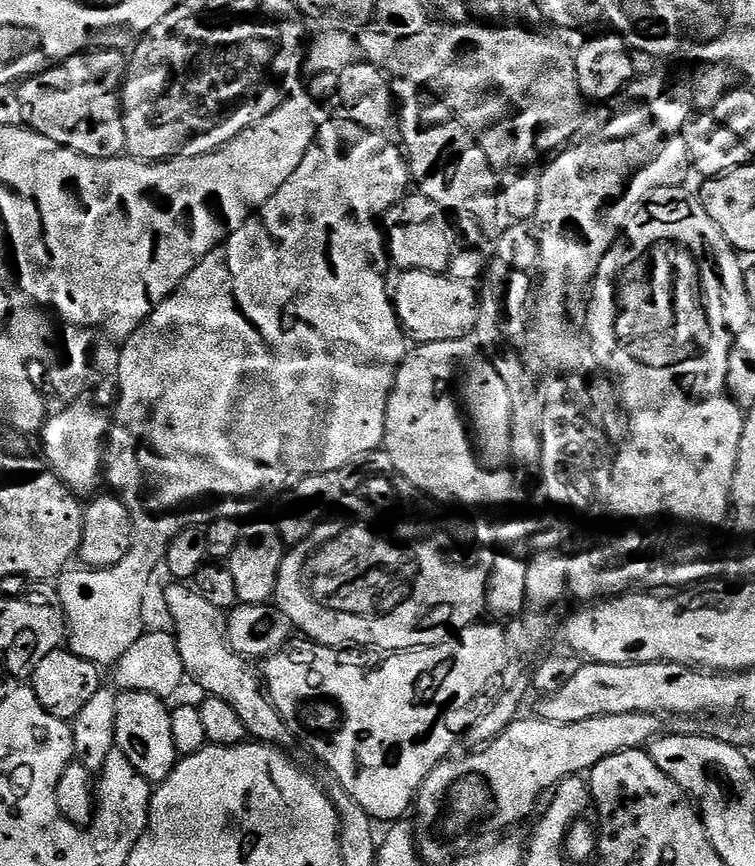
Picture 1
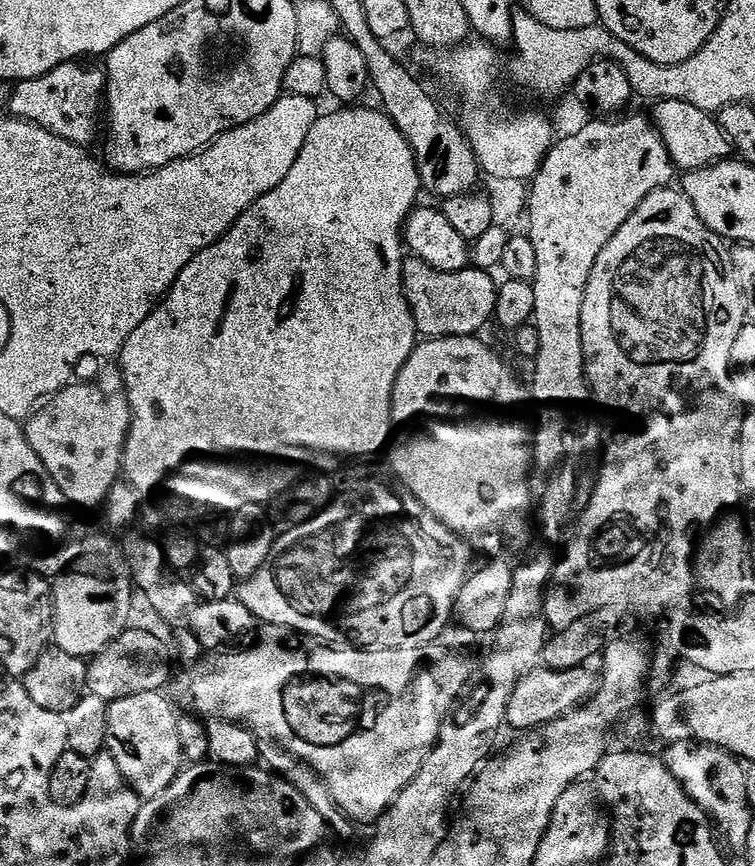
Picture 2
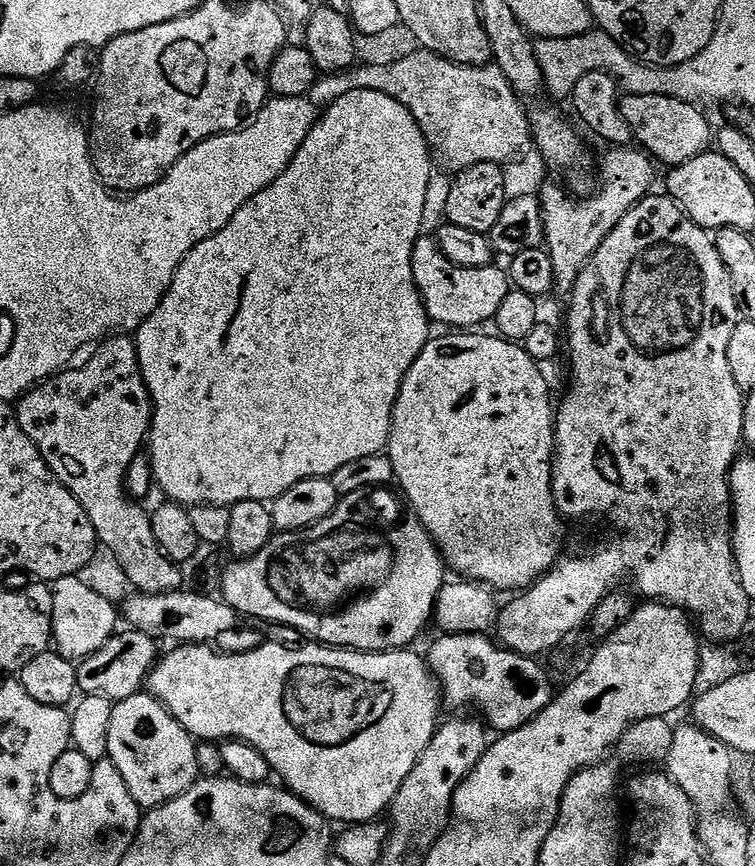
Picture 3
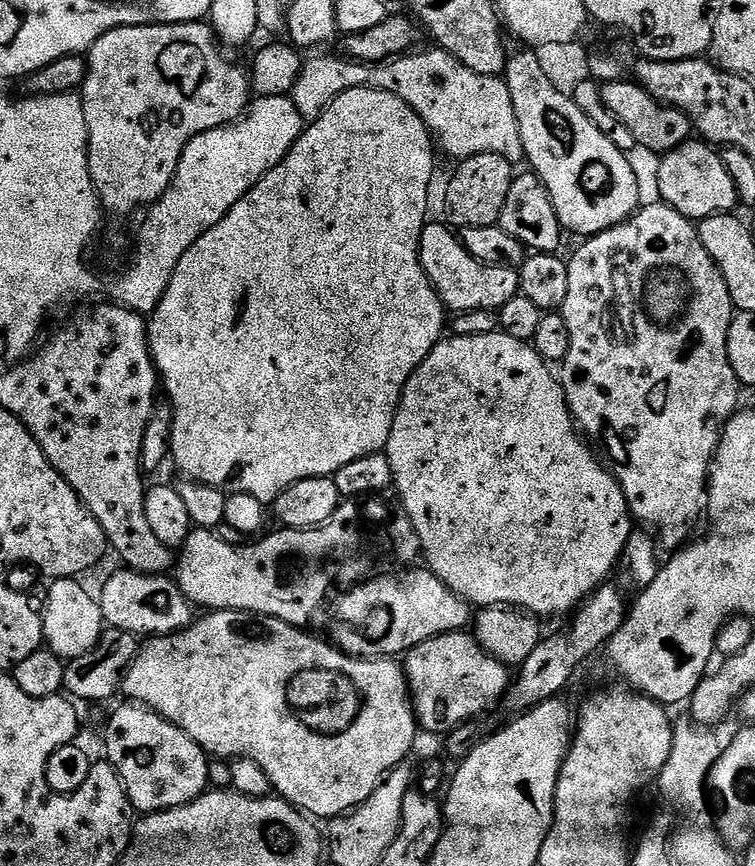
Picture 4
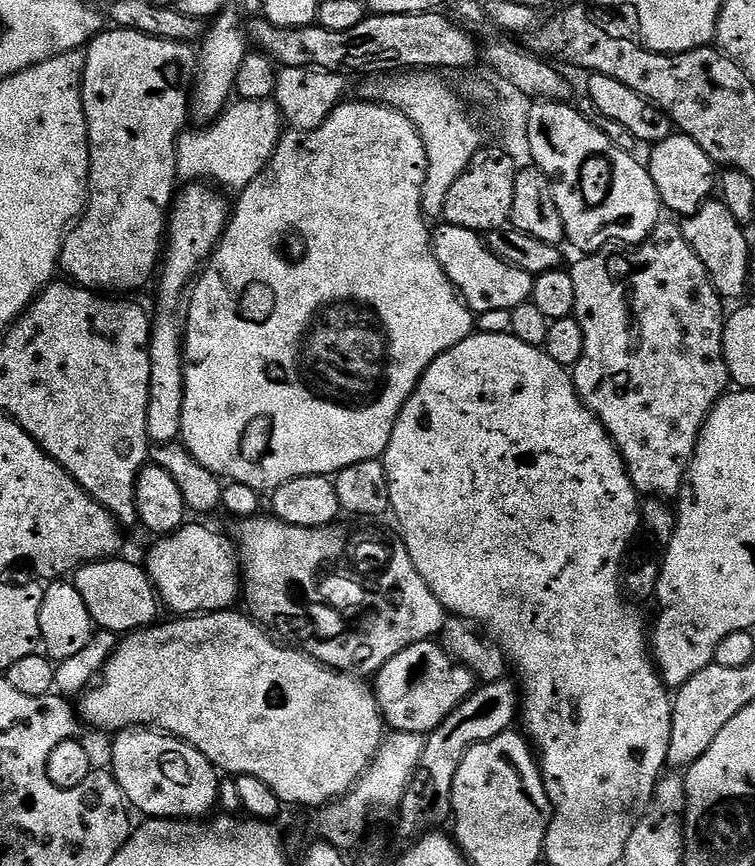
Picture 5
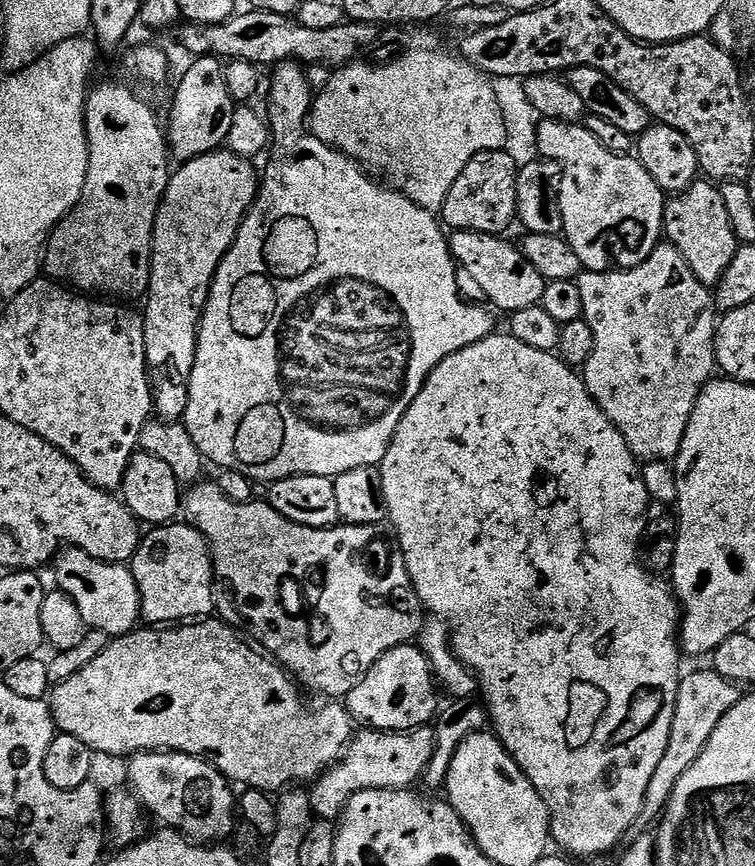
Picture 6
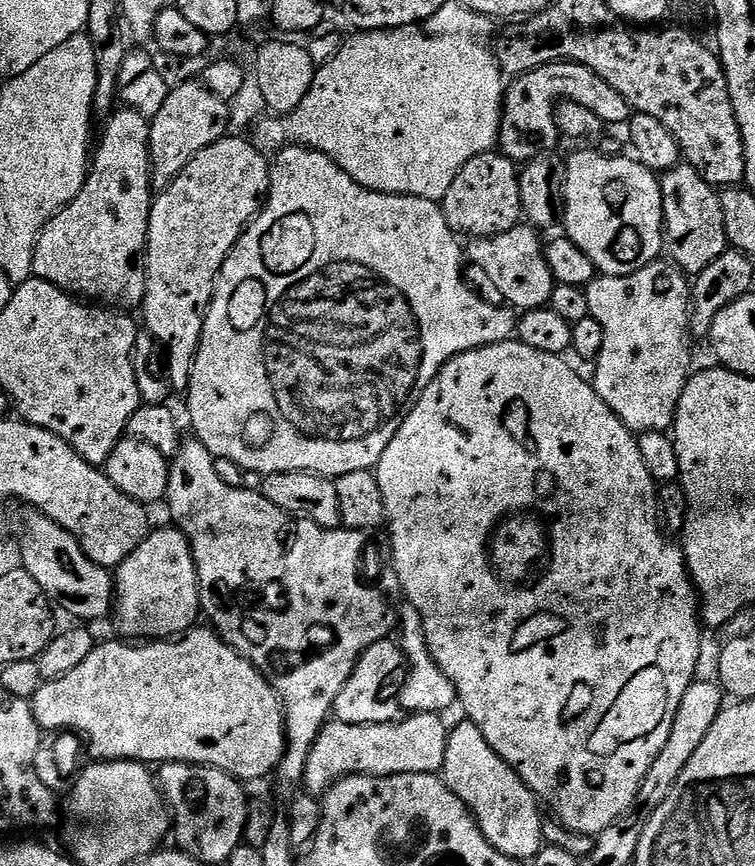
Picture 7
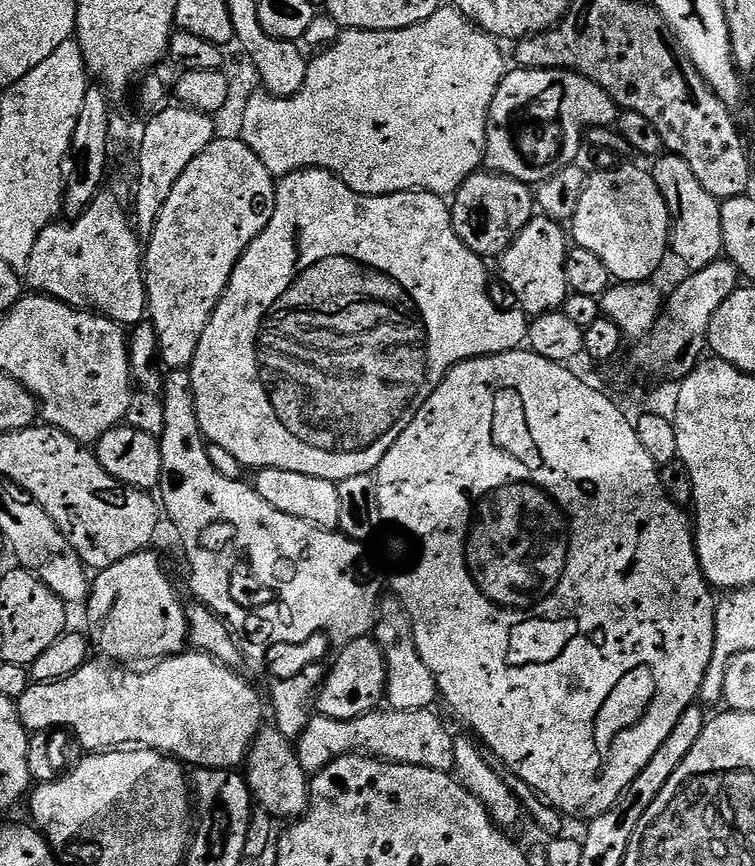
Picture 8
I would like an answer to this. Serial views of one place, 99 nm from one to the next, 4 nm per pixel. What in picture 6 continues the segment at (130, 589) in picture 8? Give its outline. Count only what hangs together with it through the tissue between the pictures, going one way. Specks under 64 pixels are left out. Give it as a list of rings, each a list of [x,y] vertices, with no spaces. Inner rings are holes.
[[[173,522],[145,531],[138,550],[131,558],[130,567],[134,582],[138,582],[140,615],[149,625],[176,626],[181,622],[196,622],[215,613],[212,545],[194,525]]]

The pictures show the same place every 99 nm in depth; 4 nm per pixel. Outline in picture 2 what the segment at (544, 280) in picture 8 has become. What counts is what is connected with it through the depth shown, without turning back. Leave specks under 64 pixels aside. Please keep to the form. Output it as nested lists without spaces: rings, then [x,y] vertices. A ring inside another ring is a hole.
[[[409,255],[404,262],[404,293],[410,310],[414,314],[416,331],[424,338],[442,336],[476,336],[496,315],[497,281],[492,281],[491,271],[469,266],[457,272],[439,272],[422,262],[414,255]]]

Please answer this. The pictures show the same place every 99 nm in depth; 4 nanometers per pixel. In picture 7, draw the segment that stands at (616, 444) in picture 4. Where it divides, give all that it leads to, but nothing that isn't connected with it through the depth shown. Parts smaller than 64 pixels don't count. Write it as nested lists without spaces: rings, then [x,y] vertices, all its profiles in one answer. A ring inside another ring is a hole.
[[[657,262],[629,276],[597,275],[586,291],[590,302],[590,317],[596,319],[604,331],[601,352],[594,361],[596,393],[633,433],[664,432],[671,429],[684,387],[688,385],[694,372],[694,335],[690,327],[693,315],[690,309],[693,307],[694,297],[689,277],[671,262]]]

